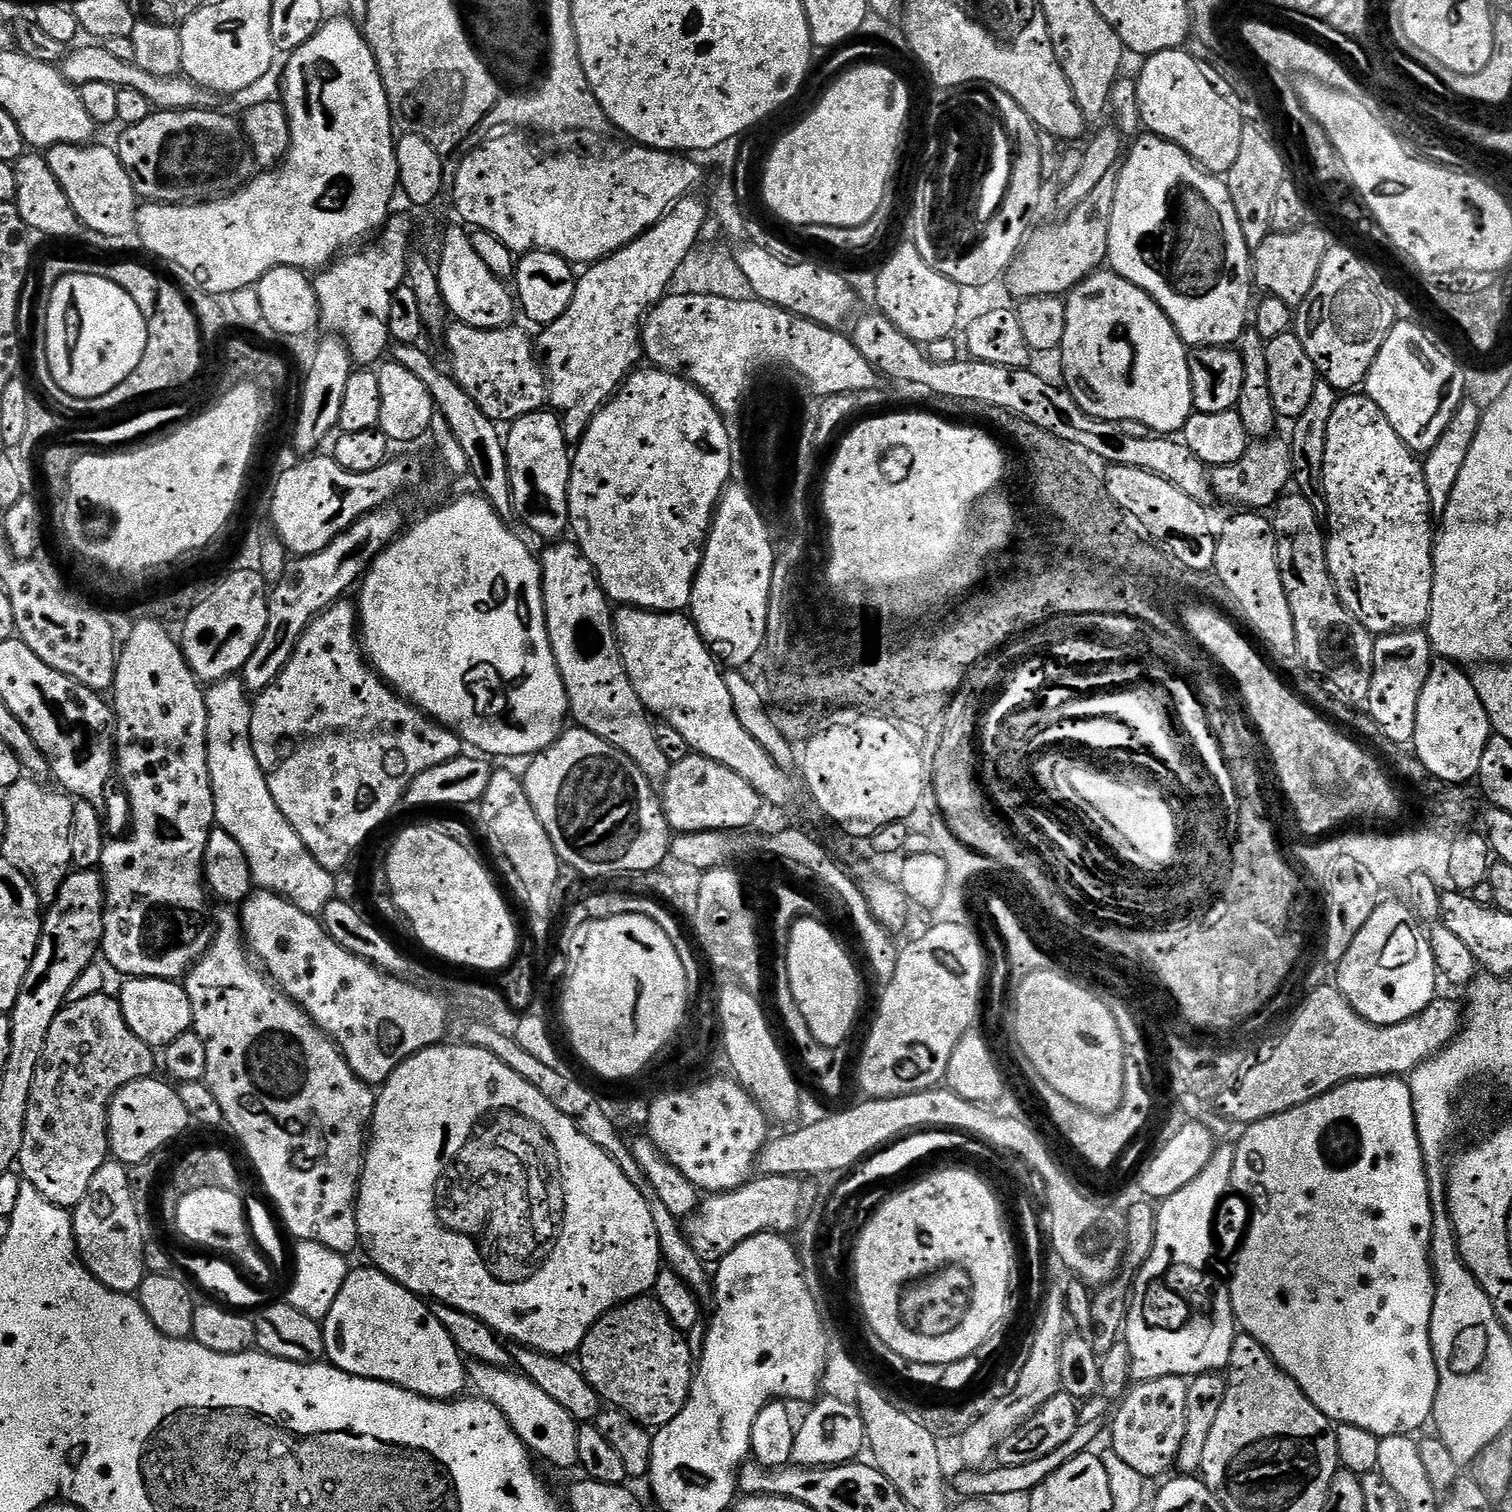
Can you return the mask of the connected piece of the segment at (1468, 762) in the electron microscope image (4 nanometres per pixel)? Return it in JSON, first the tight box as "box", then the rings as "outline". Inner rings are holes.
{"box":[1414,662,1493,785],"outline":[[[1436,662],[1431,665],[1429,676],[1422,686],[1421,696],[1417,702],[1417,724],[1414,739],[1414,755],[1422,762],[1425,773],[1433,781],[1445,780],[1451,784],[1467,785],[1468,780],[1475,781],[1480,775],[1482,766],[1482,750],[1486,750],[1486,742],[1493,735],[1492,724],[1488,721],[1486,710],[1482,706],[1482,698],[1478,698],[1478,690],[1474,690],[1472,679],[1459,664]]]}

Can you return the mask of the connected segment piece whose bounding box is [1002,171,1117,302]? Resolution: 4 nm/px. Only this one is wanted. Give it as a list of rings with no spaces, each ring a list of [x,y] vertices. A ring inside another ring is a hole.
[[[1115,171],[1104,175],[1102,182],[1094,186],[1090,198],[1082,198],[1082,202],[1069,211],[1072,213],[1061,224],[1052,224],[1049,228],[1037,227],[1029,235],[1002,280],[1002,284],[1008,287],[1009,294],[1013,296],[1013,301],[1029,300],[1035,296],[1063,297],[1107,261],[1116,178]]]

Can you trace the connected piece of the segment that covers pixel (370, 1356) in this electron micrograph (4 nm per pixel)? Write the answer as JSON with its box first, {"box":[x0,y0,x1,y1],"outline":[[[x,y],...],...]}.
{"box":[322,1267,470,1400],"outline":[[[353,1267],[349,1271],[346,1282],[342,1282],[342,1290],[338,1290],[338,1298],[334,1298],[334,1306],[330,1306],[322,1321],[327,1363],[346,1374],[393,1384],[431,1400],[457,1399],[463,1393],[460,1391],[463,1390],[464,1383],[469,1383],[470,1376],[466,1370],[464,1373],[465,1357],[456,1348],[446,1328],[421,1297],[394,1282],[379,1268],[367,1267]]]}

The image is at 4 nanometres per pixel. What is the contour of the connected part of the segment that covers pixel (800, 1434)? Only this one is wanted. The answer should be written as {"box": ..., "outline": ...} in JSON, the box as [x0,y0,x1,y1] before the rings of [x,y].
{"box":[791,1397,867,1468],"outline":[[[821,1397],[796,1430],[791,1452],[791,1463],[800,1468],[836,1467],[851,1463],[867,1445],[865,1422],[855,1404],[846,1404],[836,1398]]]}

